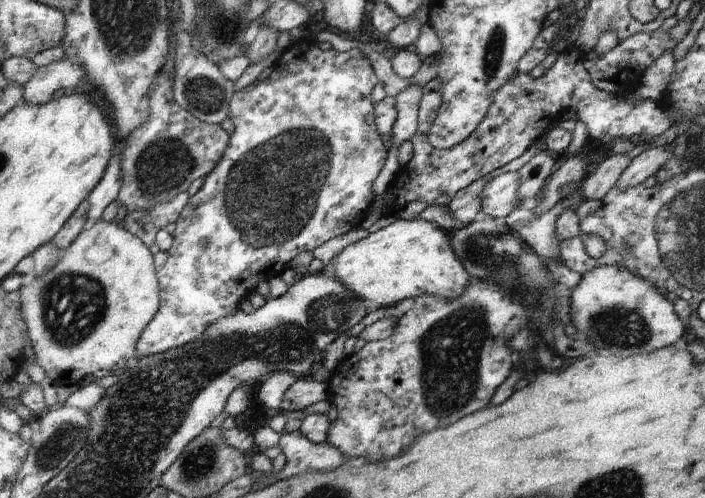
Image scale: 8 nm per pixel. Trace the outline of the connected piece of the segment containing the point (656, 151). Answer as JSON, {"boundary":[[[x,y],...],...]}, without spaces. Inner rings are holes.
{"boundary":[[[668,145],[650,146],[625,167],[614,184],[618,189],[641,185],[649,176],[653,176],[671,157]]]}

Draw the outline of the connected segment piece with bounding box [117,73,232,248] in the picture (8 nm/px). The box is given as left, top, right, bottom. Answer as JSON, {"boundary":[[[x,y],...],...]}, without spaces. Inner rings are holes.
{"boundary":[[[157,75],[150,92],[150,117],[120,147],[123,188],[117,201],[126,206],[126,216],[121,224],[149,248],[155,246],[159,232],[152,221],[151,208],[175,198],[189,190],[189,186],[198,178],[211,174],[224,158],[232,138],[220,125],[200,121],[186,111],[175,100],[174,80],[175,75]]]}

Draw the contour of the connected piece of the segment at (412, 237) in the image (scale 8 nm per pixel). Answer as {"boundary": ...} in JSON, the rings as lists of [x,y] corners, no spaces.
{"boundary":[[[395,218],[380,228],[377,227],[367,238],[348,246],[334,262],[335,274],[346,287],[354,290],[365,300],[373,301],[382,307],[395,306],[411,296],[417,298],[426,294],[439,295],[452,301],[459,299],[468,290],[472,276],[464,268],[456,249],[453,248],[451,233],[439,228],[434,222],[421,218],[410,220]]]}

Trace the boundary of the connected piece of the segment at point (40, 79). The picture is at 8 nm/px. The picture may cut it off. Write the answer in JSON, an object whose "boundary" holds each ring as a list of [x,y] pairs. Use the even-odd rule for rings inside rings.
{"boundary":[[[64,56],[59,61],[37,69],[24,85],[23,100],[32,105],[46,105],[55,98],[59,88],[75,90],[75,86],[85,76],[85,69],[80,64],[72,63]]]}

